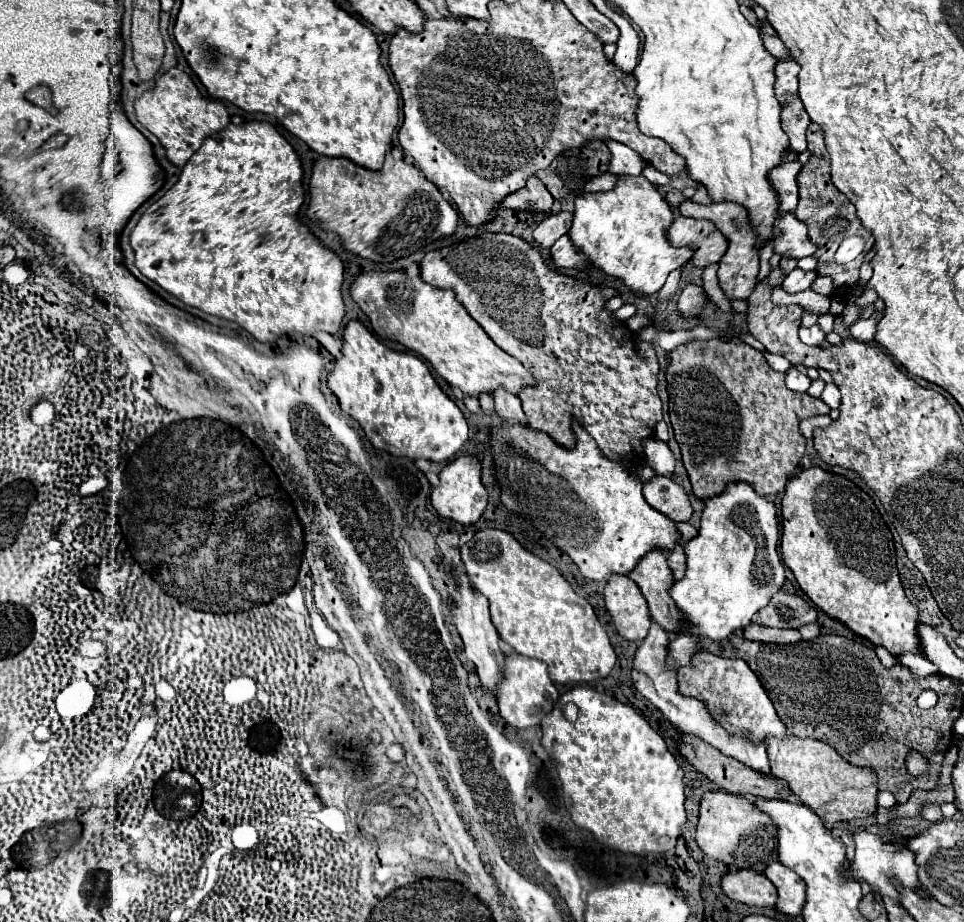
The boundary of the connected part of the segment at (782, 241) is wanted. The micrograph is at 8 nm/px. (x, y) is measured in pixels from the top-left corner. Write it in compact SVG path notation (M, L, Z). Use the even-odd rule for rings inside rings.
M784 214L778 220L778 232L774 238L774 252L784 256L784 258L804 258L804 256L814 256L816 246L808 238L806 224L798 222L794 214Z

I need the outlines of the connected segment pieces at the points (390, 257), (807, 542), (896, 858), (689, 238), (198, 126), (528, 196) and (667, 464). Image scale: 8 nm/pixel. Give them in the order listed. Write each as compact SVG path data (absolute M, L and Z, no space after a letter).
M392 154L386 156L384 168L378 172L356 166L346 158L320 158L312 168L310 204L306 214L310 220L318 222L322 230L338 234L346 250L384 264L406 258L434 240L452 236L458 222L458 212L442 198L440 190L426 180L426 176L414 164L408 164L406 160L394 160Z
M808 468L798 472L794 478L790 478L786 492L782 496L782 544L780 544L780 552L782 558L786 562L786 566L792 570L798 586L804 590L804 594L830 618L842 622L846 628L850 628L856 636L870 640L874 646L884 646L892 656L900 656L904 652L912 652L922 656L922 650L918 650L918 608L906 598L900 578L898 578L898 570L896 570L896 554L894 554L894 542L892 542L892 534L886 530L888 526L884 524L881 514L875 506L872 498L862 491L853 481L846 480L842 476L834 476L830 472L824 472L822 468Z
M854 832L854 842L856 842L856 858L854 858L854 862L850 862L850 864L844 866L844 874L848 878L852 878L852 880L862 878L868 884L874 884L874 886L880 888L880 894L878 896L888 894L894 900L898 900L898 892L896 892L896 888L890 882L892 876L898 878L902 882L902 886L906 886L906 888L920 886L918 884L918 876L916 876L918 866L914 864L914 854L902 842L898 842L898 840L896 842L882 842L872 832Z
M676 216L672 224L666 228L666 238L672 246L688 246L694 250L690 262L696 268L706 268L714 262L718 262L728 244L726 238L716 230L716 226L710 220L698 220L698 218L684 218Z
M170 68L168 72L164 72L156 80L156 86L136 100L136 118L160 140L166 150L166 158L180 168L188 162L194 150L200 148L206 136L222 130L230 122L226 106L218 100L206 100L198 92L192 78L178 68Z
M532 176L522 190L518 190L502 200L502 208L528 210L528 212L550 212L552 202L554 202L554 198L548 192L548 188L542 184L542 180Z
M646 438L644 442L644 454L648 460L648 466L656 472L656 476L670 476L674 474L674 454L670 452L670 448L658 440L658 438Z

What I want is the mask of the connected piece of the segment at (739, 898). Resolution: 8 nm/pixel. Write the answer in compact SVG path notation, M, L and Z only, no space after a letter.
M756 870L728 872L722 878L722 890L728 898L748 906L774 906L776 888L774 884Z

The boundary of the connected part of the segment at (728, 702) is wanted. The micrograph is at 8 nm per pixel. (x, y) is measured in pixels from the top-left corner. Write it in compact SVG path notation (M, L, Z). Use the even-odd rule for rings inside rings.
M706 650L694 654L694 662L690 668L678 670L678 692L698 698L704 706L726 726L732 730L730 734L748 736L752 742L766 742L768 738L786 738L788 728L778 718L768 694L764 692L758 676L750 670L744 660L730 660L722 656L714 656Z

